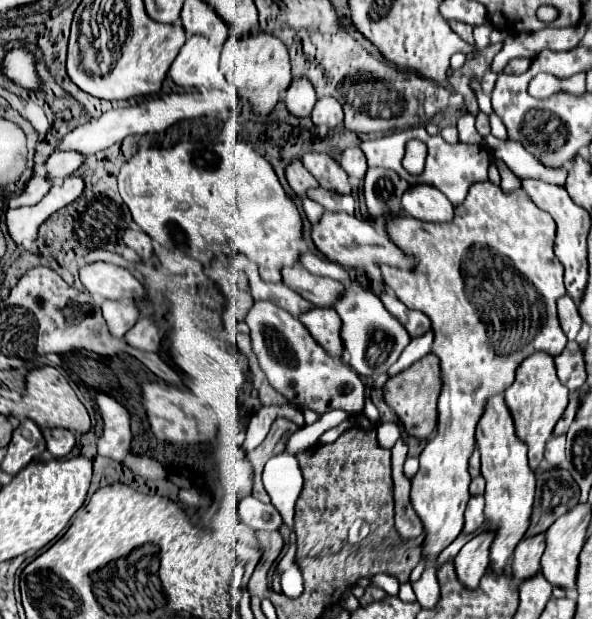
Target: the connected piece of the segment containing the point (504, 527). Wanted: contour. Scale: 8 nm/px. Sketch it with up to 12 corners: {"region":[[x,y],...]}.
{"region":[[503,395],[487,399],[481,453],[491,565],[527,531],[535,475]]}

